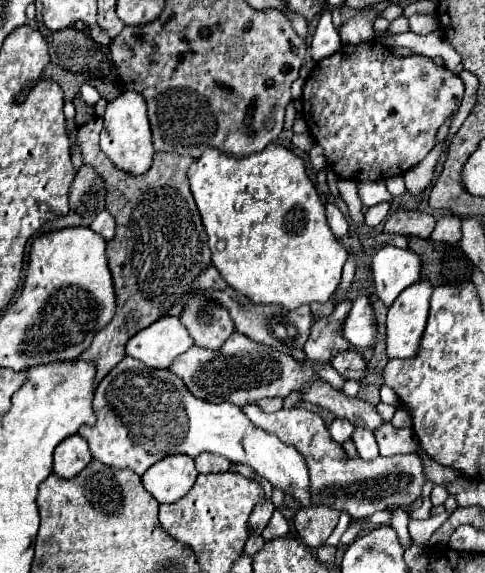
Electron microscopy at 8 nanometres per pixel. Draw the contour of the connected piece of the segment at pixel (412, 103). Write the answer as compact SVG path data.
M372 40L358 46L344 44L332 56L320 60L306 80L302 92L302 116L308 132L322 146L332 170L344 180L386 180L416 166L436 144L438 128L458 110L464 84L448 68L434 66L432 58L394 58L390 48Z

